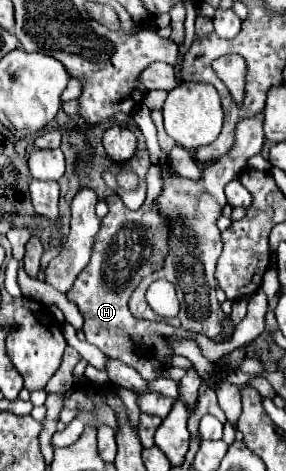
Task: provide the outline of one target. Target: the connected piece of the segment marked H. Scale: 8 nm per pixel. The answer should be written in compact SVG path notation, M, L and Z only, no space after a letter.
M164 164L150 166L148 176L146 176L146 180L148 180L146 202L142 204L142 208L138 208L134 212L128 210L116 194L110 194L106 198L106 204L110 210L108 210L106 218L102 220L100 230L94 238L90 262L76 278L72 290L66 294L72 302L78 304L78 308L84 316L86 342L98 346L106 356L114 356L114 358L120 358L122 362L130 364L132 368L138 370L138 374L144 380L156 380L162 376L162 370L172 368L174 346L170 342L170 336L174 336L176 340L192 338L200 346L202 356L208 358L210 362L216 362L222 358L220 352L214 348L214 340L210 340L202 334L192 334L192 332L174 328L170 324L168 324L168 330L164 332L162 324L146 324L144 320L134 318L128 310L128 300L130 300L130 294L134 292L134 288L140 284L142 278L150 276L152 272L156 272L164 266L164 258L168 252L170 232L168 232L166 222L162 220L162 214L156 204L156 198L160 196L162 186L164 186L162 172L164 172Z

